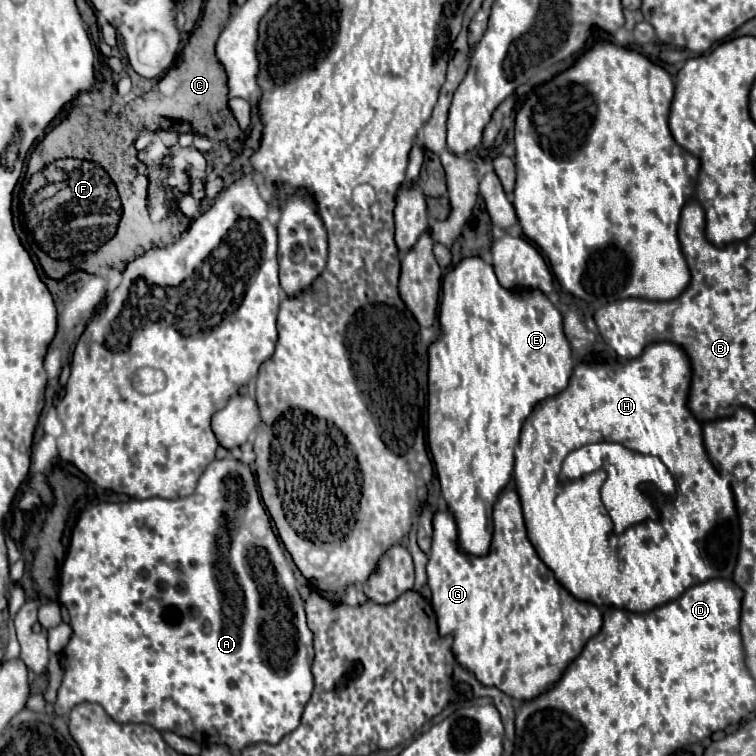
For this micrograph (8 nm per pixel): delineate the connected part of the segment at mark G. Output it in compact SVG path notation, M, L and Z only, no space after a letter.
M505 488L493 506L493 540L489 552L485 556L473 556L459 552L457 544L455 516L449 510L435 512L427 584L431 588L431 604L437 614L441 636L453 636L457 662L469 668L481 684L497 686L517 700L529 700L529 696L545 692L545 688L557 680L557 672L561 672L561 668L581 652L585 642L601 630L601 610L595 604L571 596L539 558L527 538L521 502L513 488Z

